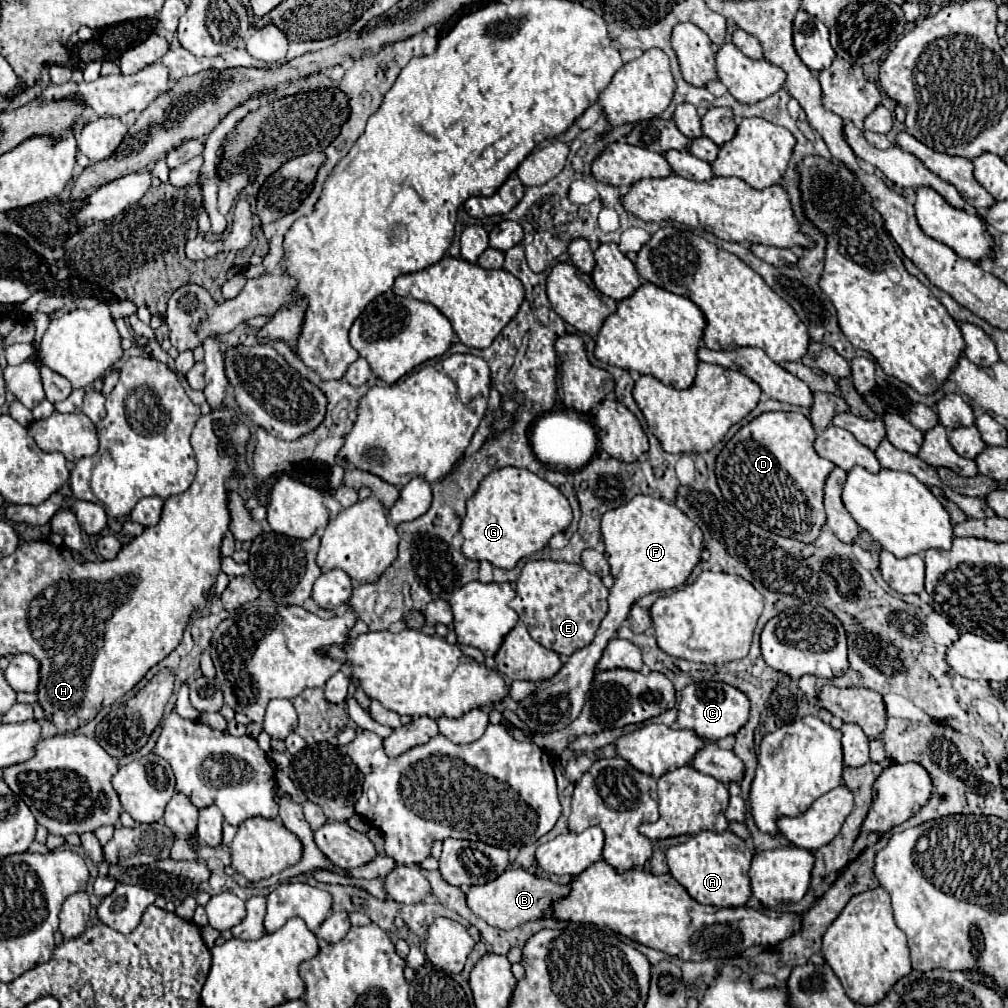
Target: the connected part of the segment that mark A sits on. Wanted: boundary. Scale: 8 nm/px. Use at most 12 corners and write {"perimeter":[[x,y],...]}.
{"perimeter":[[729,829],[667,849],[669,873],[695,901],[739,907],[751,857]]}

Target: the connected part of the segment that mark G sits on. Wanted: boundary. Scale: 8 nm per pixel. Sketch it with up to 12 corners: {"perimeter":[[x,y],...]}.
{"perimeter":[[527,469],[491,471],[467,501],[463,555],[513,569],[571,525]]}

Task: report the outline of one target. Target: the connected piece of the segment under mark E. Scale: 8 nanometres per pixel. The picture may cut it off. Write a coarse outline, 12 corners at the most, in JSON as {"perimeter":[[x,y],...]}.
{"perimeter":[[527,561],[509,607],[565,657],[593,641],[609,589],[583,565]]}

